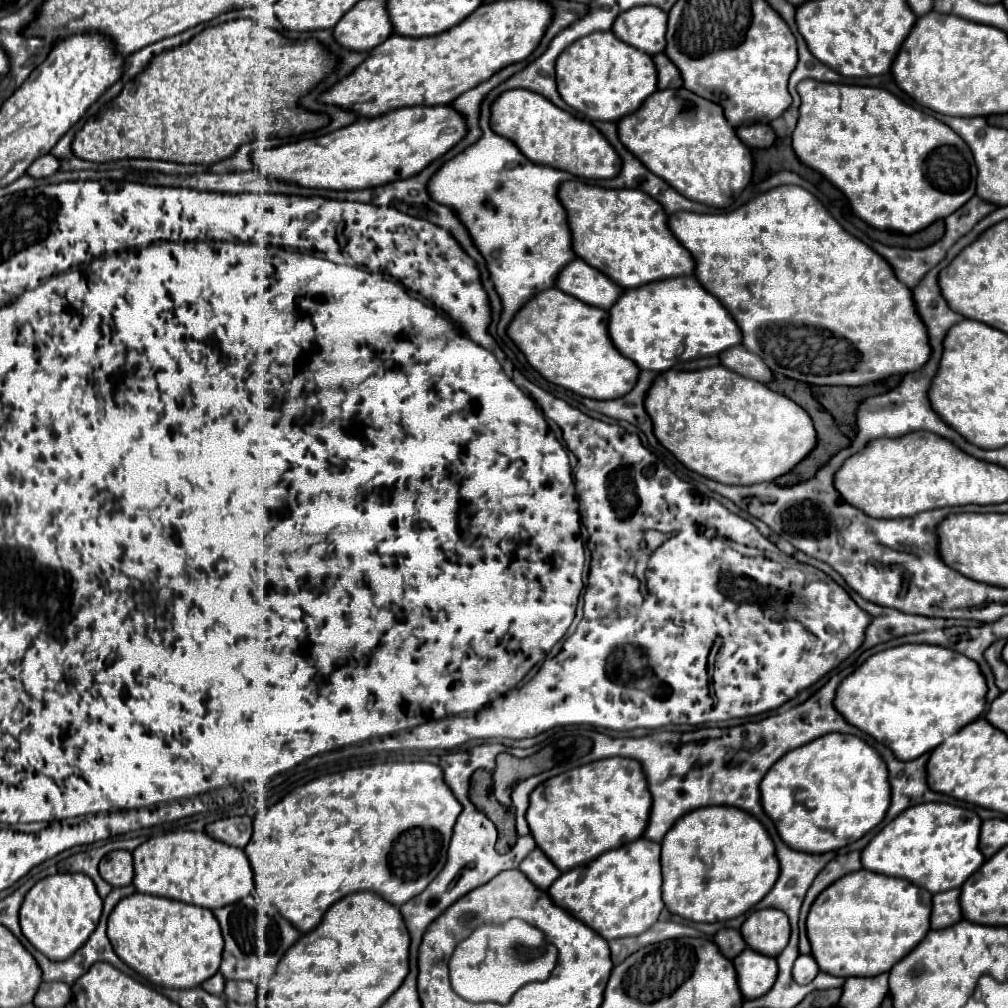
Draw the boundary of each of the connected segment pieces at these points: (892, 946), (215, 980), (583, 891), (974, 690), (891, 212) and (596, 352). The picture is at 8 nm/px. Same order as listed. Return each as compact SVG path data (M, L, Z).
M857 870L851 872L829 888L825 888L813 902L807 916L807 936L811 944L811 956L815 958L821 972L831 976L877 976L879 972L889 972L923 936L929 932L931 916L931 894L915 884L909 884L903 878L891 878L885 874Z
M215 974L215 976L211 976L209 980L205 980L201 986L203 986L207 992L211 992L211 994L221 996L221 994L223 994L223 986L225 986L225 980L223 980L221 974Z
M637 838L621 848L609 850L599 858L581 864L569 872L563 872L555 884L547 890L551 900L571 916L599 932L605 940L627 938L643 934L651 924L657 922L663 900L661 900L661 846L647 838Z
M903 644L869 656L849 674L835 696L839 714L885 744L895 758L915 760L947 736L985 714L987 686L979 666L967 656L933 644Z
M803 80L797 84L797 92L801 96L799 118L793 132L797 158L839 188L847 196L853 214L869 226L913 234L953 214L975 196L977 168L973 154L969 146L935 116L905 104L883 88Z
M547 288L519 308L507 326L507 334L545 380L587 398L611 400L631 392L639 368L611 344L607 320L607 310L587 306L557 288Z

